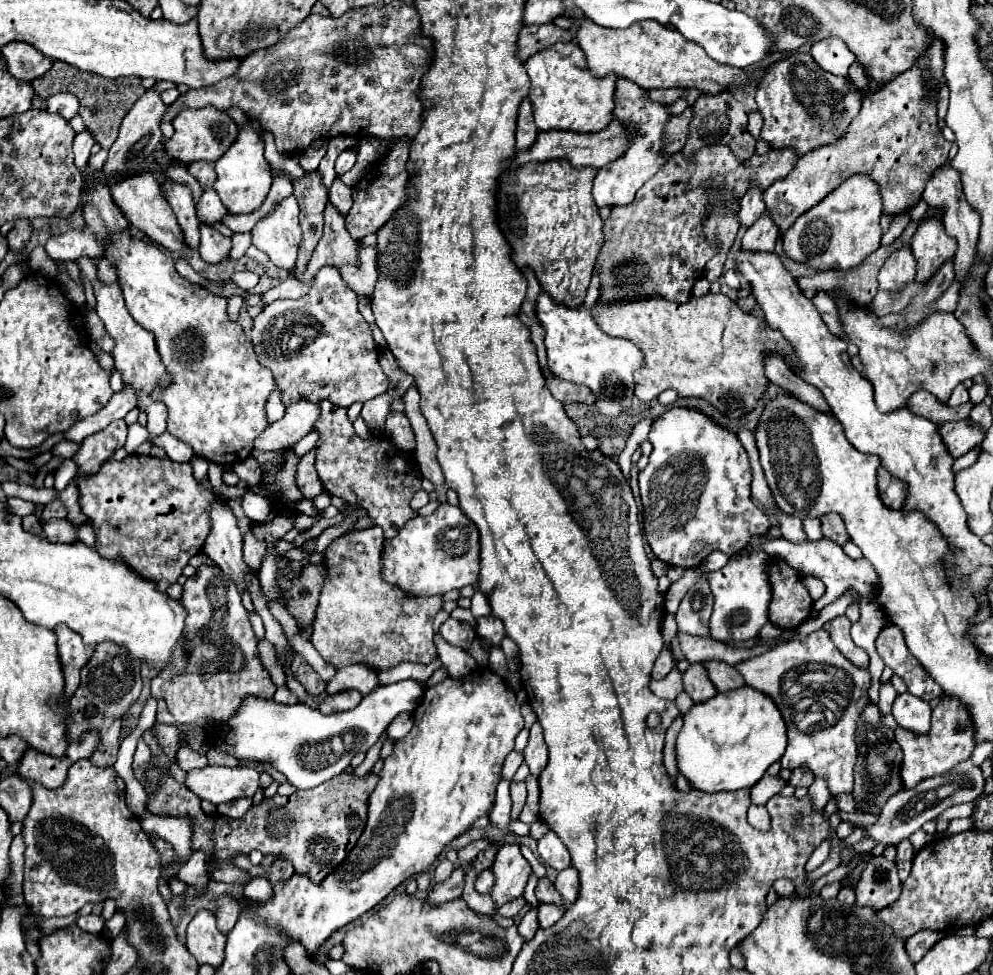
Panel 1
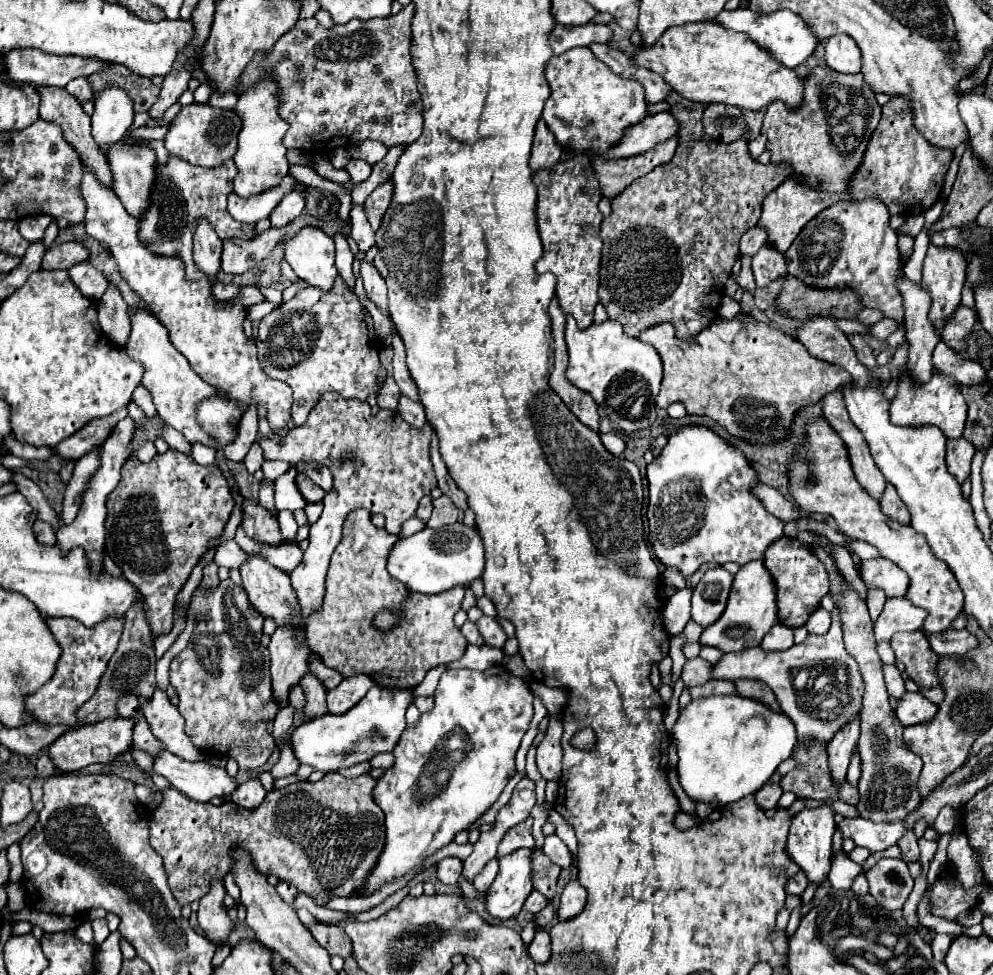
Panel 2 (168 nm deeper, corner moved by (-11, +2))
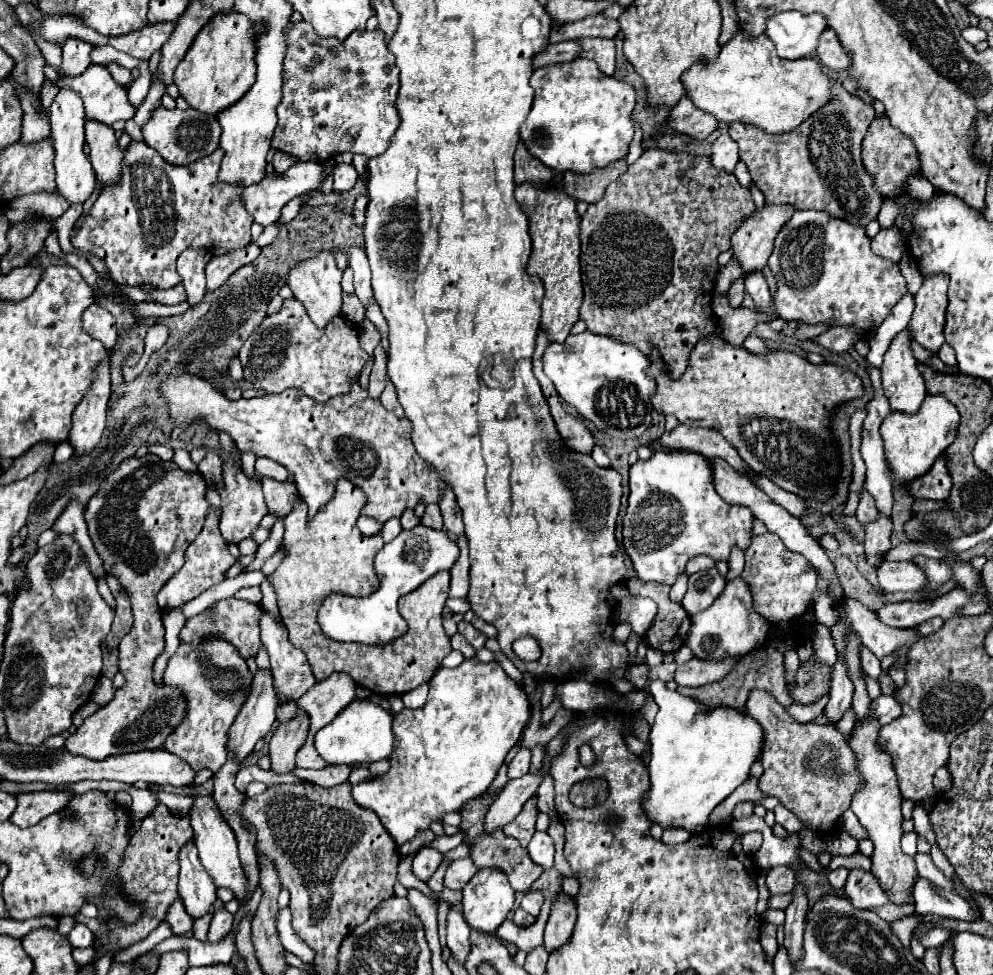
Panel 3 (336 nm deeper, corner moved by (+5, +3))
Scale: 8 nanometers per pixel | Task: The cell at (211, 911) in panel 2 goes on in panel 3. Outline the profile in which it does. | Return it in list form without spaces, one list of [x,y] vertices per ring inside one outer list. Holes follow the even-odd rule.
[[[188,841],[186,845],[182,845],[178,859],[180,859],[178,891],[186,905],[188,915],[198,919],[206,915],[212,903],[216,901],[216,885],[200,865],[194,841]]]

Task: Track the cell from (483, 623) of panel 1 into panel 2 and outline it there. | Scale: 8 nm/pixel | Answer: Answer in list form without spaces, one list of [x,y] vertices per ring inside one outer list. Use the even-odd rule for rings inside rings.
[[[482,616],[476,624],[478,624],[478,630],[484,636],[484,642],[488,646],[496,646],[496,648],[502,648],[504,646],[504,642],[506,642],[508,636],[506,636],[506,632],[502,630],[502,626],[500,626],[500,622],[496,618]]]

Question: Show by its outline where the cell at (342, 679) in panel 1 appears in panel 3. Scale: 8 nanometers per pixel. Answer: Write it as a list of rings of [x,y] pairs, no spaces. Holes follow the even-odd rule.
[[[264,611],[262,621],[260,621],[260,629],[262,629],[262,643],[270,655],[270,663],[272,663],[272,677],[274,677],[274,691],[278,695],[278,703],[282,705],[282,701],[296,701],[300,699],[300,695],[304,695],[312,685],[314,685],[314,675],[312,669],[306,661],[306,655],[296,649],[290,641],[288,641],[288,631],[284,625],[280,625],[270,613]]]

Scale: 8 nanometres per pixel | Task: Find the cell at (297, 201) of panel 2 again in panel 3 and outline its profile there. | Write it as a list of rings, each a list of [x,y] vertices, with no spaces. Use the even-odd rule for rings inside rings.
[[[278,223],[268,225],[268,227],[264,229],[264,233],[262,233],[262,235],[256,239],[256,245],[266,247],[266,245],[270,245],[270,243],[276,239],[276,235],[278,235]]]

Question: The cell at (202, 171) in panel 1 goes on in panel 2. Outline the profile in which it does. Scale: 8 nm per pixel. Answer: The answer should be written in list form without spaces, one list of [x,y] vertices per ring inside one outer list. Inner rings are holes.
[[[170,156],[166,164],[158,164],[158,178],[152,190],[152,204],[146,210],[144,218],[140,220],[140,240],[154,254],[180,256],[186,264],[188,280],[208,278],[208,274],[200,274],[200,270],[196,270],[196,262],[192,258],[192,234],[194,234],[194,224],[200,216],[210,220],[212,228],[222,240],[240,238],[240,236],[244,240],[254,238],[254,232],[252,232],[254,224],[236,222],[226,212],[226,196],[232,192],[234,176],[236,176],[234,160],[228,160],[218,168],[200,168],[200,166],[182,162],[176,156]]]

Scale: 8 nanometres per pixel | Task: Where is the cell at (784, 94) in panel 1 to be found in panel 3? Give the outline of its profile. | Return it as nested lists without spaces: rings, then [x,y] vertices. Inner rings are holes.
[[[842,83],[832,85],[834,99],[810,115],[796,131],[786,135],[768,135],[754,125],[730,123],[730,137],[740,147],[740,159],[746,163],[756,187],[764,193],[768,205],[792,205],[794,209],[816,209],[824,211],[830,217],[840,217],[852,225],[866,227],[878,217],[882,207],[882,197],[874,189],[872,175],[864,169],[862,163],[862,139],[868,131],[868,125],[874,119],[874,107],[866,105],[858,97],[850,95]]]

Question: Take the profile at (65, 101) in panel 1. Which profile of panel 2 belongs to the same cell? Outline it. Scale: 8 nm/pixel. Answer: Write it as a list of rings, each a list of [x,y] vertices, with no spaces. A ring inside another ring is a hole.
[[[76,78],[76,80],[68,82],[66,90],[68,90],[68,94],[72,94],[80,102],[92,100],[92,90],[90,90],[90,84],[88,84],[88,78]]]

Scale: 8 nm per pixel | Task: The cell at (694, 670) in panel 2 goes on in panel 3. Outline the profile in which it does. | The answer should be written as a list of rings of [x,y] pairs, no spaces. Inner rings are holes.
[[[662,663],[658,665],[656,669],[650,669],[648,671],[648,681],[654,681],[654,679],[660,679],[660,681],[670,681],[674,677],[674,671],[676,671],[676,663]]]

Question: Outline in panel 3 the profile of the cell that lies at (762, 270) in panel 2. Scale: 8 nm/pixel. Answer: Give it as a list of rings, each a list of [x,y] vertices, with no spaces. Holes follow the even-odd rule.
[[[752,271],[752,273],[748,273],[748,275],[744,277],[744,285],[746,285],[746,291],[750,293],[750,297],[754,299],[754,305],[756,305],[760,311],[766,311],[766,313],[774,315],[774,313],[772,313],[772,307],[770,307],[770,303],[772,303],[772,293],[770,293],[770,289],[768,289],[768,283],[766,283],[762,271]]]

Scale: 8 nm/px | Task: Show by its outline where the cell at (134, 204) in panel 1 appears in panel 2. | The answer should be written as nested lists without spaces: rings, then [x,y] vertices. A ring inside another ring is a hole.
[[[120,140],[120,142],[110,146],[108,164],[110,164],[110,170],[114,174],[112,190],[116,192],[116,196],[120,198],[120,202],[128,210],[128,214],[132,214],[134,218],[140,220],[144,216],[144,210],[148,210],[148,202],[152,198],[152,182],[156,180],[156,156],[154,156],[154,150],[148,148],[148,146],[130,144],[130,140]]]

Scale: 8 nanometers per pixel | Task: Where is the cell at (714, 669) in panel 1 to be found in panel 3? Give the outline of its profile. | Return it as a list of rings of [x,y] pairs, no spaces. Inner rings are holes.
[[[760,689],[748,697],[748,715],[764,729],[764,749],[760,755],[764,773],[758,789],[776,797],[804,825],[818,833],[836,831],[842,813],[850,807],[856,789],[860,789],[860,773],[856,773],[856,755],[848,749],[848,739],[832,725],[798,723],[786,713],[778,701]]]

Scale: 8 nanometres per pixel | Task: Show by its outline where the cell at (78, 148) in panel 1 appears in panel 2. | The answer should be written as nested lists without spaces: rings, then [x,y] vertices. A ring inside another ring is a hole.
[[[106,88],[94,98],[92,138],[100,146],[110,146],[122,140],[132,120],[134,120],[132,100],[126,96],[124,90]]]

